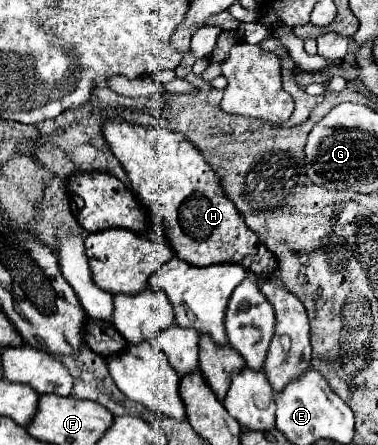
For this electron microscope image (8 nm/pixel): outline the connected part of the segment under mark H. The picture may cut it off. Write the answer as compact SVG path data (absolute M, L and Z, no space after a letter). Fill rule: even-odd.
M115 118L103 124L103 136L125 168L139 202L147 208L149 229L165 234L181 260L193 266L231 262L245 266L257 276L273 274L277 268L273 254L247 227L233 202L223 194L219 176L207 164L197 146L185 140L183 134L167 128L143 128L123 118Z

